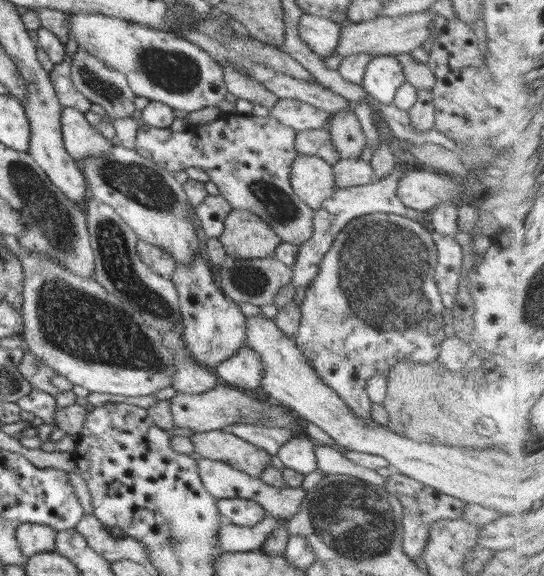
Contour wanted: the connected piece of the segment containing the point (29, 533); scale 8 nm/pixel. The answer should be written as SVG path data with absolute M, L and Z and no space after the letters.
M32 522L19 523L16 527L16 542L24 559L36 553L54 550L56 531L50 526Z

